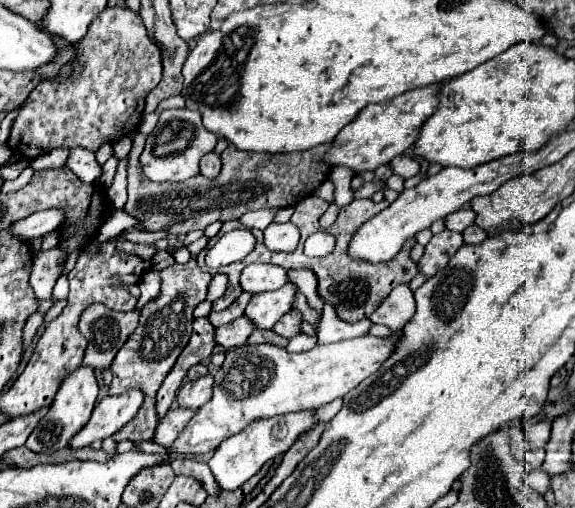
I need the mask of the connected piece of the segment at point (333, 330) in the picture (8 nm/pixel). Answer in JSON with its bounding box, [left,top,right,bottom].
[318,302,372,343]

